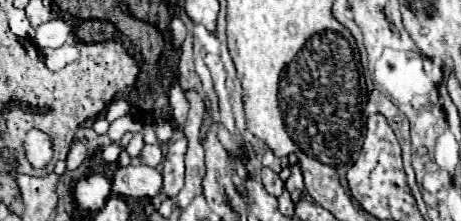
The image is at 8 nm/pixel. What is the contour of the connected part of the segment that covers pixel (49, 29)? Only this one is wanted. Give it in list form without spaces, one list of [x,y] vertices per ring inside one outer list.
[[[53,19],[37,27],[35,41],[39,47],[61,47],[67,43],[71,27],[63,19]]]

